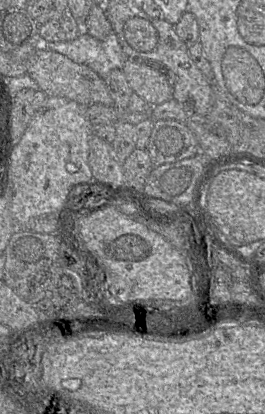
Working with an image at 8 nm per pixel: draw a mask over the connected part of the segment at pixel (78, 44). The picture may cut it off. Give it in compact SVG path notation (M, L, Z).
M82 31L73 40L43 44L48 49L61 53L76 63L87 65L103 79L111 70L122 69L128 59L114 31L103 40Z

